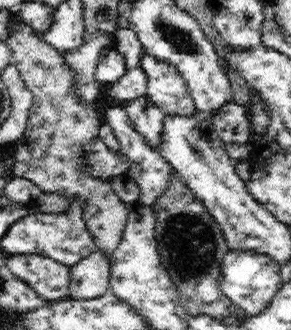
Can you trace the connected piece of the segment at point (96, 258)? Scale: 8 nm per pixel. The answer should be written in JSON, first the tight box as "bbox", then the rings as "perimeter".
{"bbox":[69,250,110,300],"perimeter":[[[96,250],[70,267],[69,296],[74,300],[90,300],[109,292],[110,257]]]}

